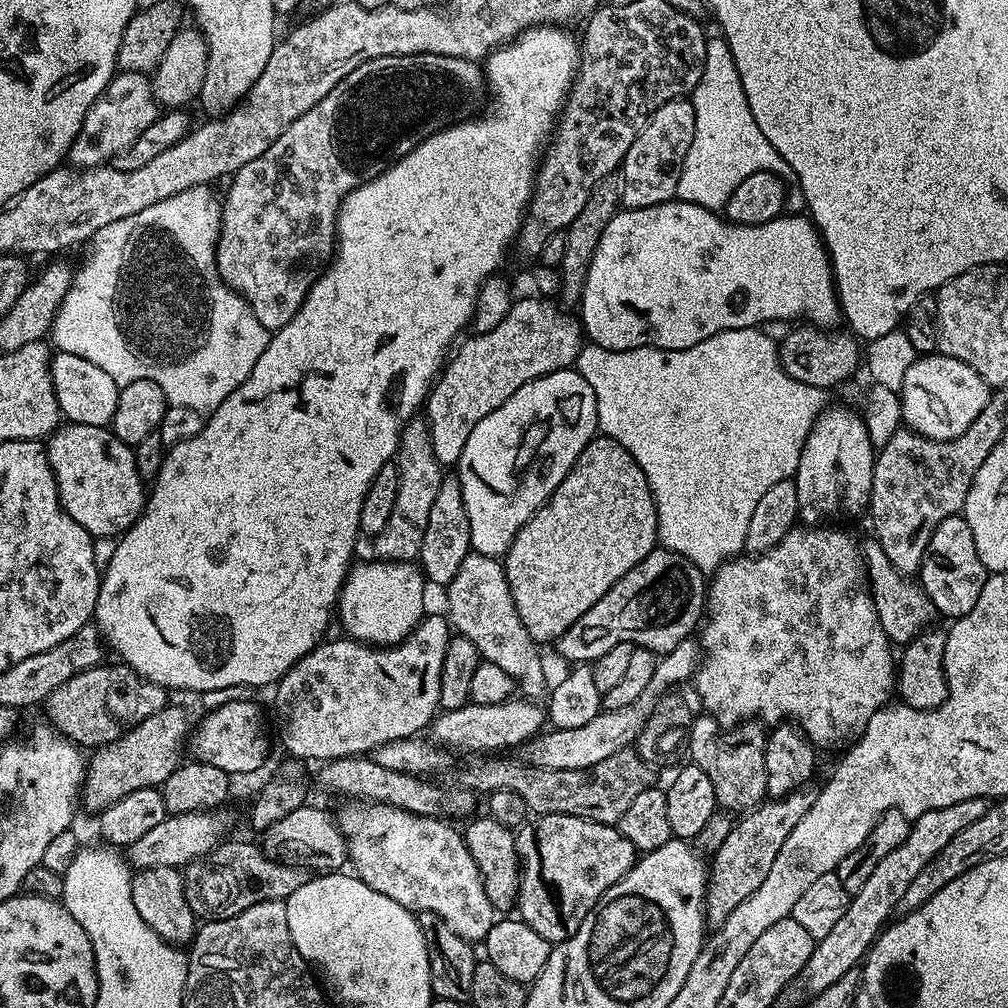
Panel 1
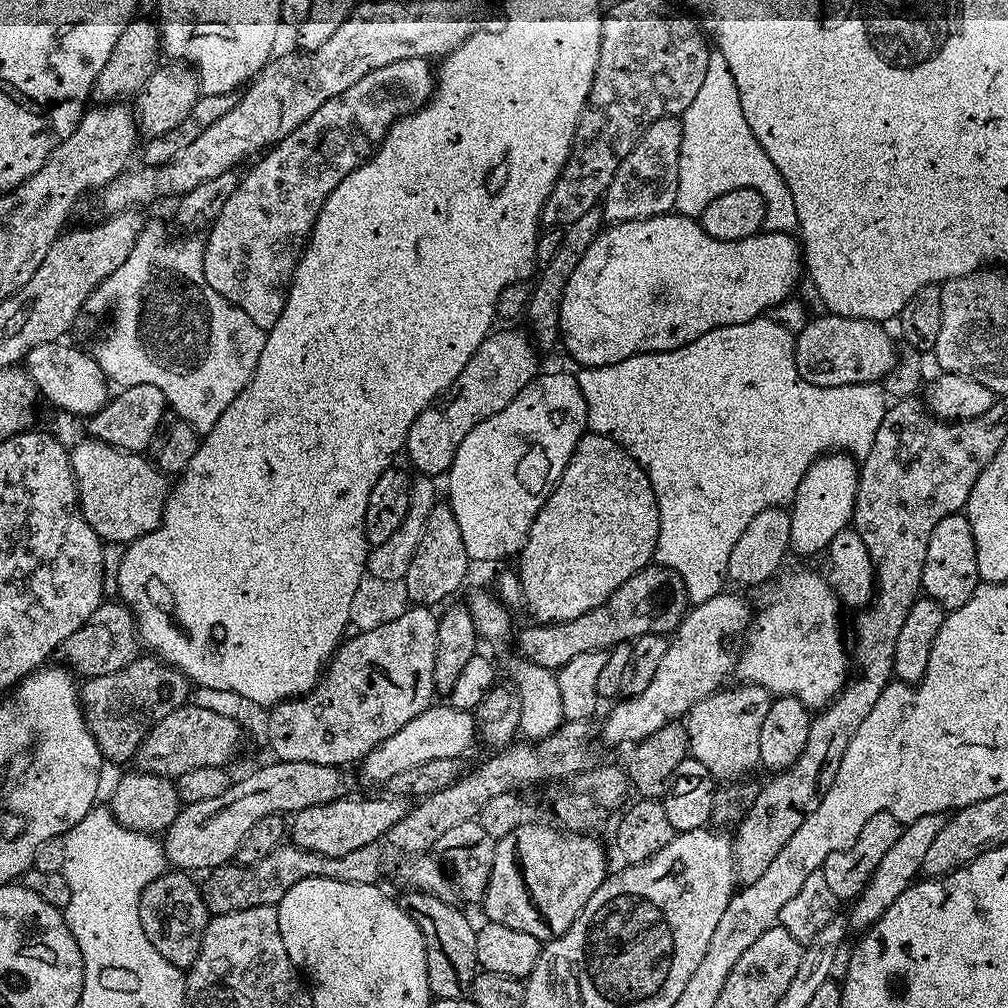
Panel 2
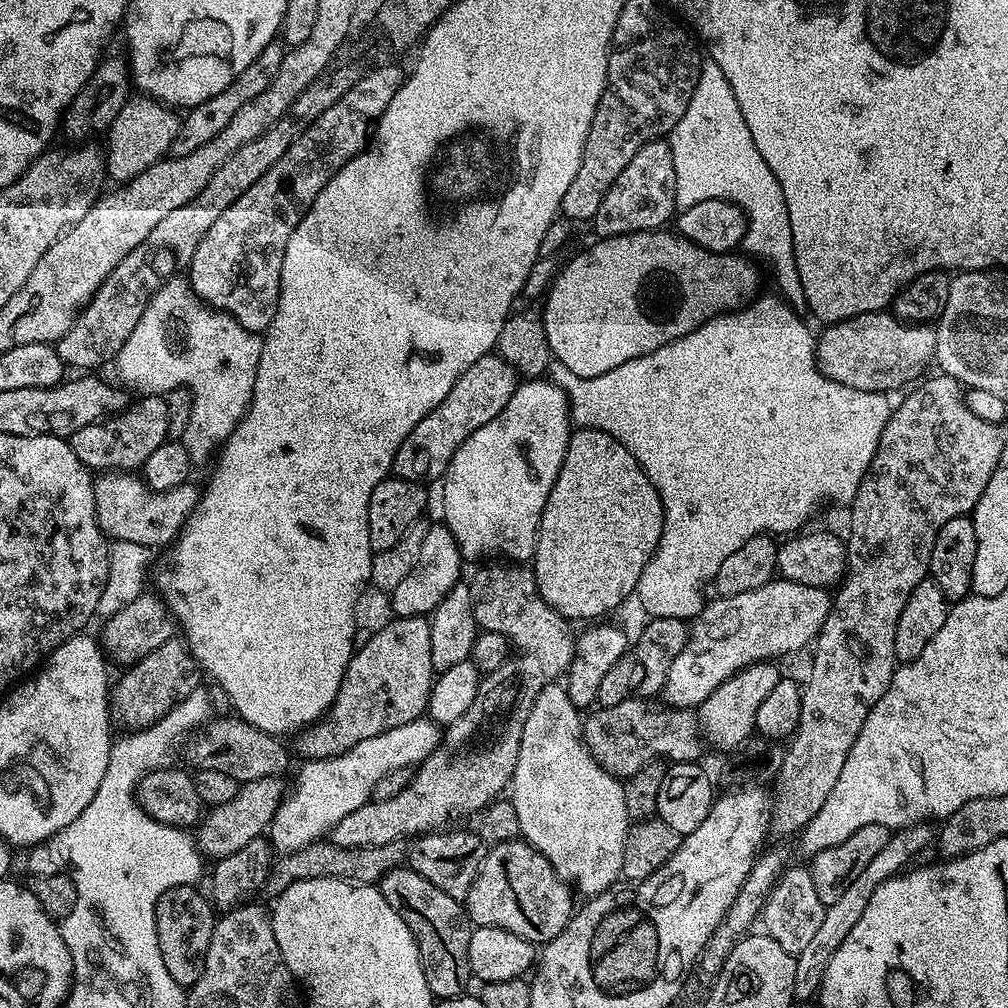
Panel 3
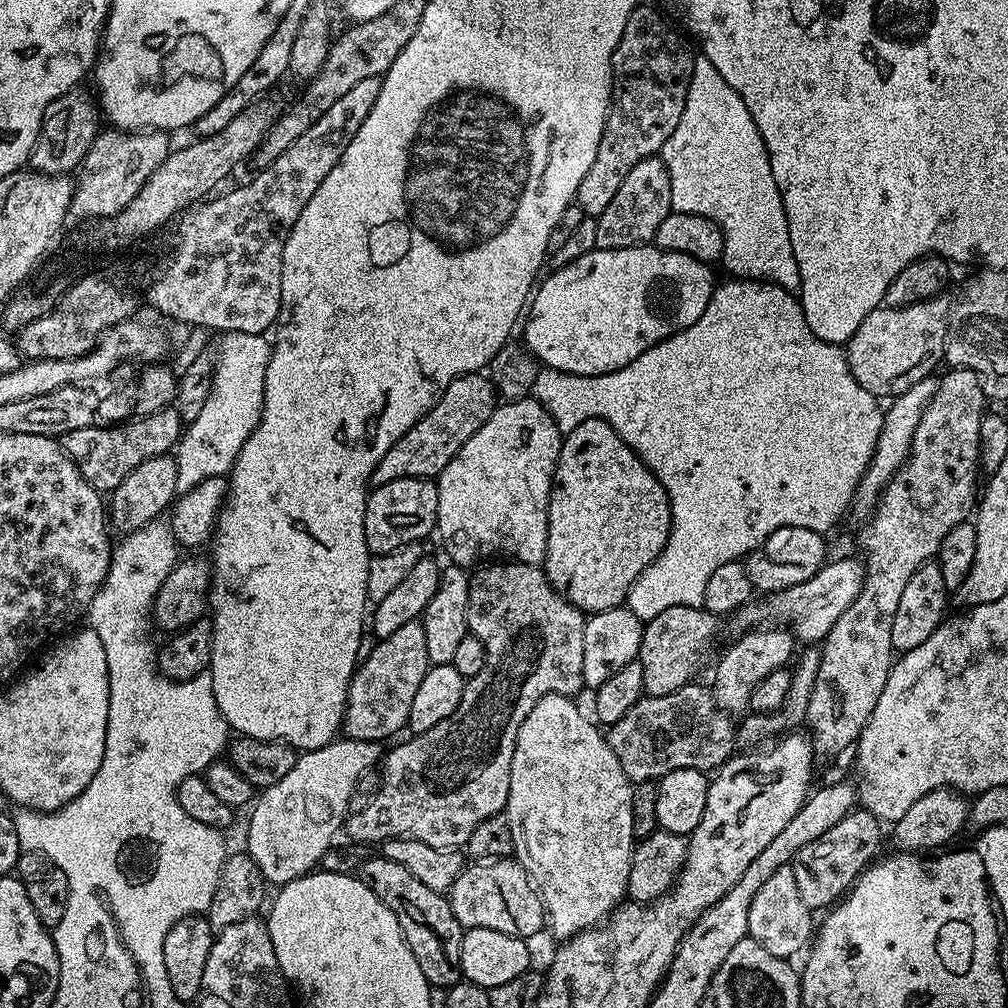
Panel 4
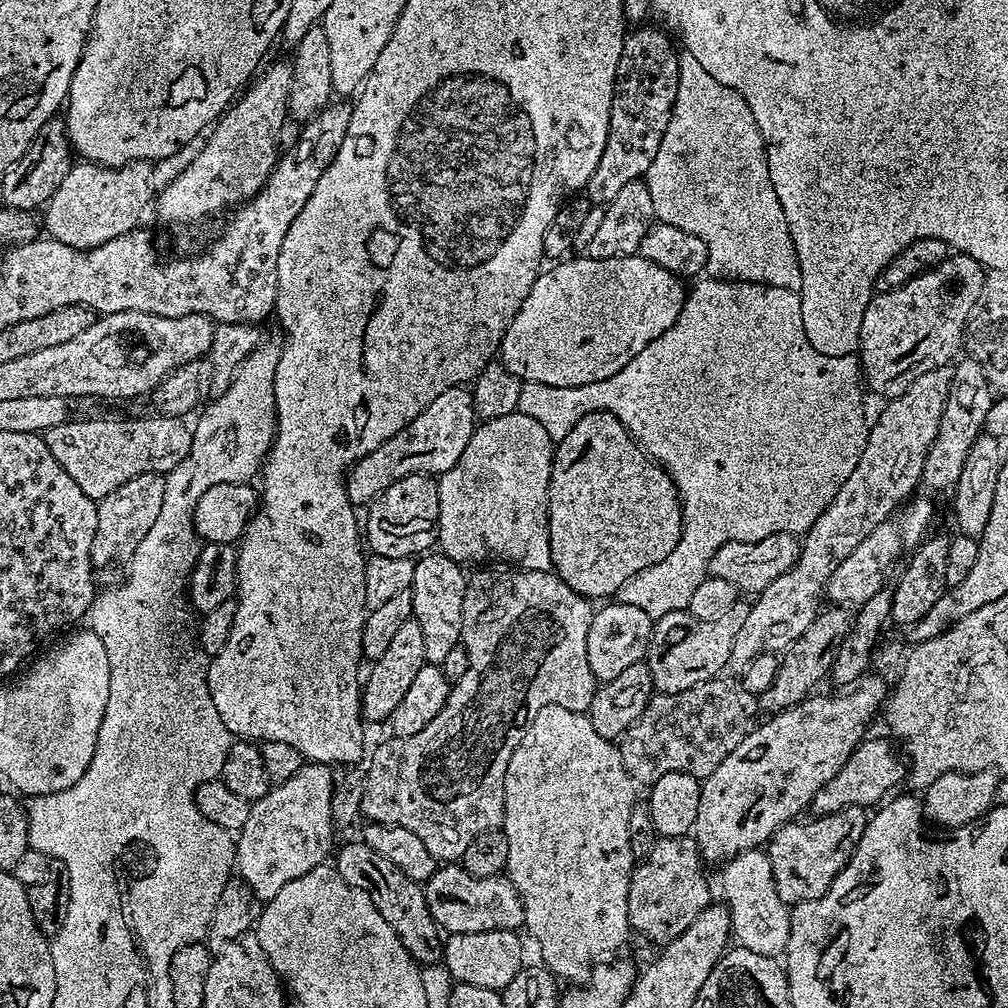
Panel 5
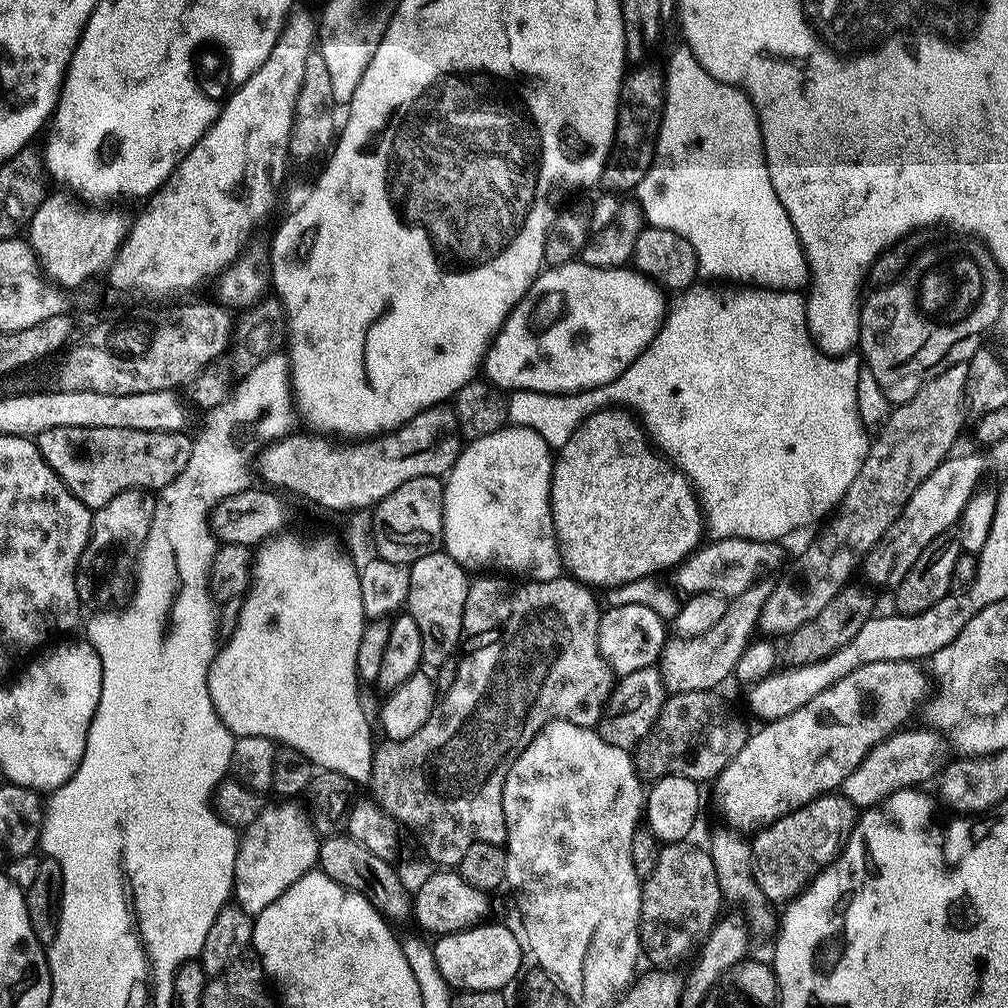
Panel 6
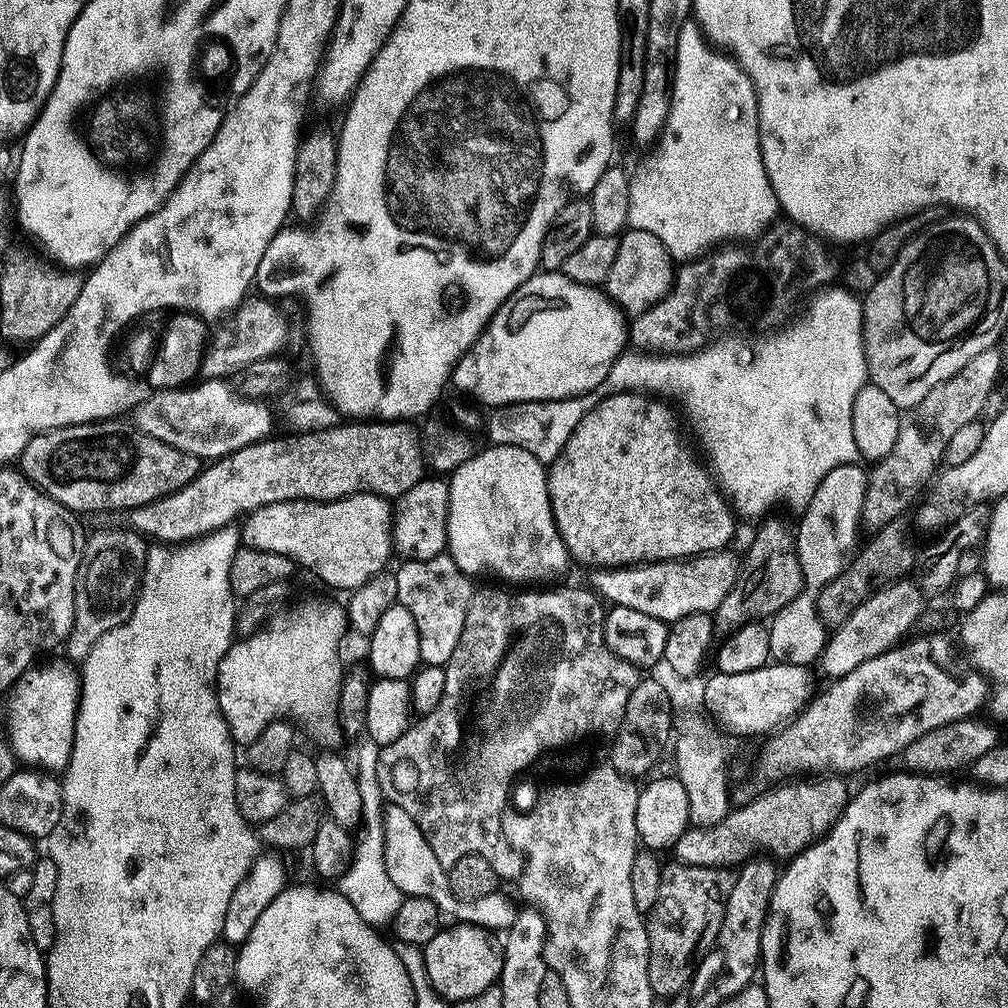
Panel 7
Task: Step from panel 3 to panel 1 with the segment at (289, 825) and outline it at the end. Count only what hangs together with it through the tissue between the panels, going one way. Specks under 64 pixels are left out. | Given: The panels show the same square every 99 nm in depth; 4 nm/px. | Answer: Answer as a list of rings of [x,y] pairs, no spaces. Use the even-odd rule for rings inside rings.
[[[509,698],[501,704],[482,706],[468,703],[465,708],[441,711],[430,725],[430,736],[445,749],[469,748],[472,754],[493,753],[494,748],[516,748],[528,743],[533,736],[540,735],[546,724],[546,712],[532,698]],[[432,732],[432,733],[431,733]],[[482,751],[488,752],[482,752]]]

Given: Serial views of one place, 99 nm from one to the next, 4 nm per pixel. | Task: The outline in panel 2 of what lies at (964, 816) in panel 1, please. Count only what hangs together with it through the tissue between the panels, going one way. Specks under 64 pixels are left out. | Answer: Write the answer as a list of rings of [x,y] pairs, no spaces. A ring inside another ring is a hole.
[[[930,814],[918,818],[901,831],[898,842],[894,842],[894,846],[890,846],[890,850],[886,850],[882,862],[878,862],[874,874],[868,879],[868,885],[860,891],[860,895],[851,905],[852,913],[847,913],[847,923],[853,929],[871,928],[874,922],[878,922],[878,918],[882,918],[882,914],[886,914],[886,910],[890,910],[890,906],[894,906],[898,894],[905,892],[914,883],[922,862],[926,858],[926,850],[930,850],[930,842],[934,842],[934,838],[938,838],[938,830],[942,830],[945,821],[945,817],[941,814]]]

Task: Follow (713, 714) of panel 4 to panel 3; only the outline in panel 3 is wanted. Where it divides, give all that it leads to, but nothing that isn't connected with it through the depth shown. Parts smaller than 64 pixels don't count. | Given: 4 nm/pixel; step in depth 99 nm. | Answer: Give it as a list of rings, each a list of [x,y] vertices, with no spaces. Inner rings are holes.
[[[644,698],[618,702],[618,706],[597,707],[582,720],[582,739],[592,756],[606,772],[617,778],[627,778],[642,766],[660,762],[696,762],[700,751],[706,748],[700,734],[697,713],[690,708],[659,706],[651,708]],[[596,712],[596,713],[595,713]]]

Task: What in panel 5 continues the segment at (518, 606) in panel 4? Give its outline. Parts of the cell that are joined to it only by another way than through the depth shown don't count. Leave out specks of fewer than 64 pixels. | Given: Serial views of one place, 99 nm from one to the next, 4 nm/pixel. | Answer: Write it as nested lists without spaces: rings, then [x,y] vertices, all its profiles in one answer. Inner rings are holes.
[[[480,566],[476,573],[468,576],[466,586],[466,598],[462,602],[462,634],[461,644],[467,650],[468,666],[462,678],[452,684],[452,690],[446,698],[446,706],[438,710],[438,718],[430,722],[430,726],[418,730],[418,734],[409,736],[392,736],[384,740],[372,752],[372,761],[366,764],[364,778],[364,793],[362,794],[362,806],[360,811],[365,821],[373,824],[393,824],[394,826],[406,826],[413,834],[422,838],[422,843],[430,854],[438,862],[456,862],[466,854],[466,846],[478,838],[478,834],[499,829],[504,822],[504,783],[506,782],[506,769],[510,766],[510,754],[522,742],[526,730],[530,726],[532,716],[538,714],[551,704],[562,706],[571,712],[587,713],[588,707],[596,694],[598,681],[594,670],[590,668],[586,654],[586,642],[590,634],[590,622],[594,615],[593,605],[587,596],[580,596],[555,571],[550,572],[526,572],[515,566]]]

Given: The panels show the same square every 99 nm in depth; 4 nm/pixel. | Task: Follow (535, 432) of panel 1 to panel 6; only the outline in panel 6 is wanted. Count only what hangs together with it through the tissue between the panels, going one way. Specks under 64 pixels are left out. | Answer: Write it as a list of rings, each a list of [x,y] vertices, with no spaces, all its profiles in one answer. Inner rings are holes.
[[[505,426],[494,430],[494,434],[486,434],[477,440],[469,440],[460,449],[460,457],[454,462],[444,480],[444,543],[443,551],[448,553],[454,562],[458,562],[466,570],[476,574],[485,570],[495,570],[500,574],[511,574],[516,578],[523,578],[525,581],[534,580],[559,580],[562,576],[562,561],[560,548],[556,545],[556,527],[552,521],[552,465],[554,463],[553,449],[542,438],[542,434],[534,434],[529,428],[517,428]]]

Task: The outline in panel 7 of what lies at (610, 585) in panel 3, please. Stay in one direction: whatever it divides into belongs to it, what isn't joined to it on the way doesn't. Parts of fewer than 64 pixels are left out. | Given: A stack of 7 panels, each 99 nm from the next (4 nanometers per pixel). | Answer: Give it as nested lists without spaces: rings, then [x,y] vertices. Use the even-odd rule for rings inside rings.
[[[619,392],[600,400],[574,426],[574,434],[570,434],[559,458],[547,469],[552,517],[575,563],[577,560],[589,564],[592,570],[627,568],[661,560],[683,560],[729,547],[737,517],[718,491],[713,477],[684,456],[675,424],[664,420],[663,410],[655,403],[659,404],[638,392]]]

